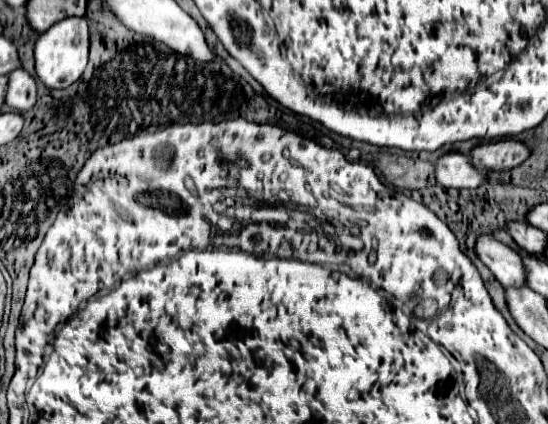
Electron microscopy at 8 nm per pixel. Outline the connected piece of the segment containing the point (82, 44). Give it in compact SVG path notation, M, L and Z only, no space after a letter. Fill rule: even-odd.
M69 17L61 23L55 23L45 31L35 43L35 71L37 77L49 89L65 89L75 83L89 61L89 27L83 17Z

